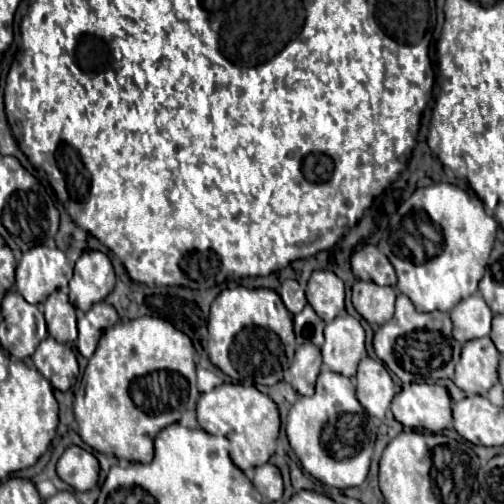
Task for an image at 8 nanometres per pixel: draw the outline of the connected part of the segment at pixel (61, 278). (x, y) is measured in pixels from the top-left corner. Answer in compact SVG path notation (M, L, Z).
M36 245L28 249L16 267L16 287L34 305L42 305L56 289L64 289L72 277L72 265L58 248Z

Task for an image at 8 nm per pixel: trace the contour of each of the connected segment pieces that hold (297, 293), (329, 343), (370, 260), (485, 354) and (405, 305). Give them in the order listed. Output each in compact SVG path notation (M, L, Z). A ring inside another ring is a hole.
M286 279L286 281L282 283L282 287L280 287L278 293L280 293L286 309L288 309L290 313L294 313L294 315L300 313L307 305L305 291L294 279Z
M338 315L324 329L326 341L320 347L324 365L340 375L354 377L364 349L364 329L358 319L350 315Z
M364 245L352 255L352 273L362 281L396 287L396 273L388 257L376 245Z
M490 337L472 339L462 347L462 357L456 363L454 383L464 393L486 395L498 383L498 349Z
M406 295L396 297L396 313L394 317L380 325L374 333L374 351L378 359L386 363L386 367L404 383L430 383L442 377L452 377L452 323L448 313L432 311L418 313L412 301Z

